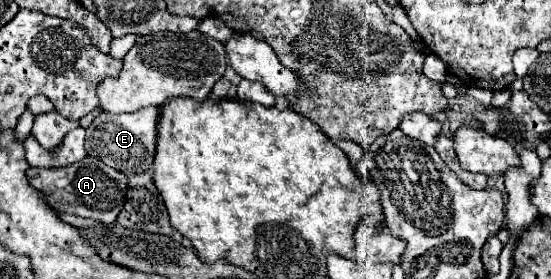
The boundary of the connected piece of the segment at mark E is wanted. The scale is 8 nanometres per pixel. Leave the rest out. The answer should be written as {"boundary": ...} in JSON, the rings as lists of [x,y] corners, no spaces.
{"boundary":[[[149,106],[137,110],[133,114],[99,114],[93,124],[87,128],[87,144],[85,150],[93,158],[105,162],[107,166],[131,176],[153,168],[155,158],[155,136],[157,122],[161,116],[161,106]]]}

